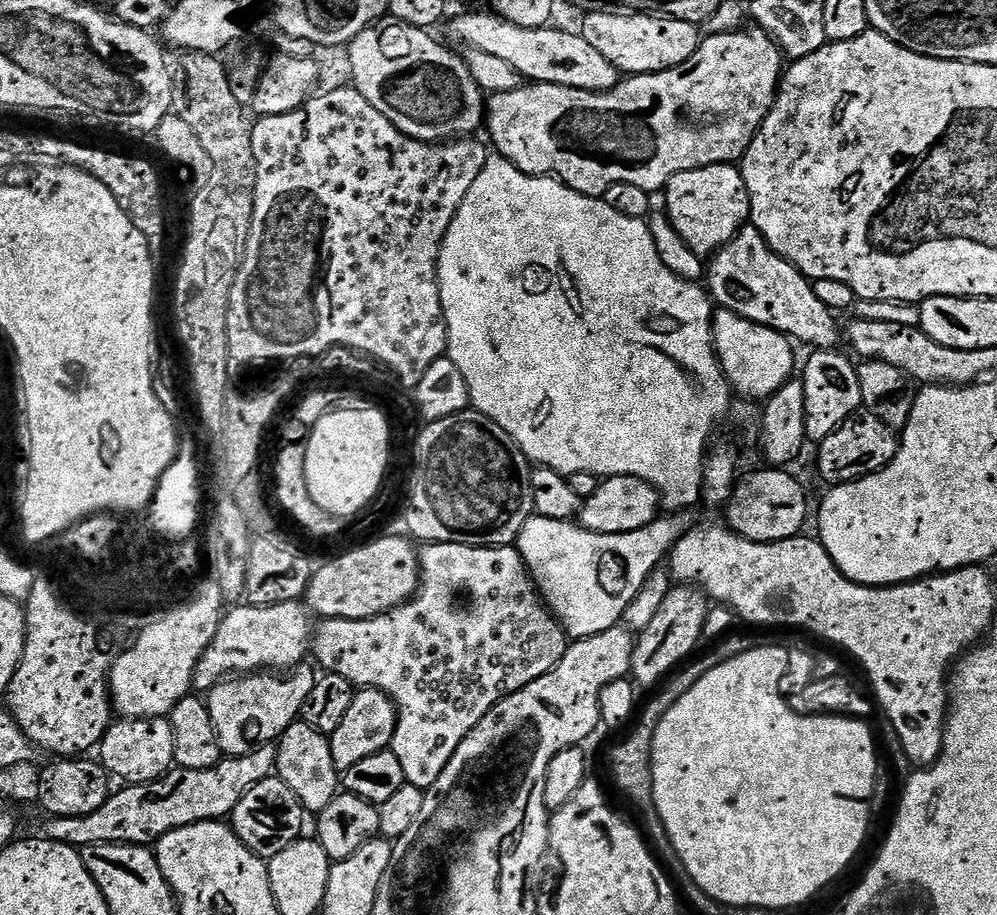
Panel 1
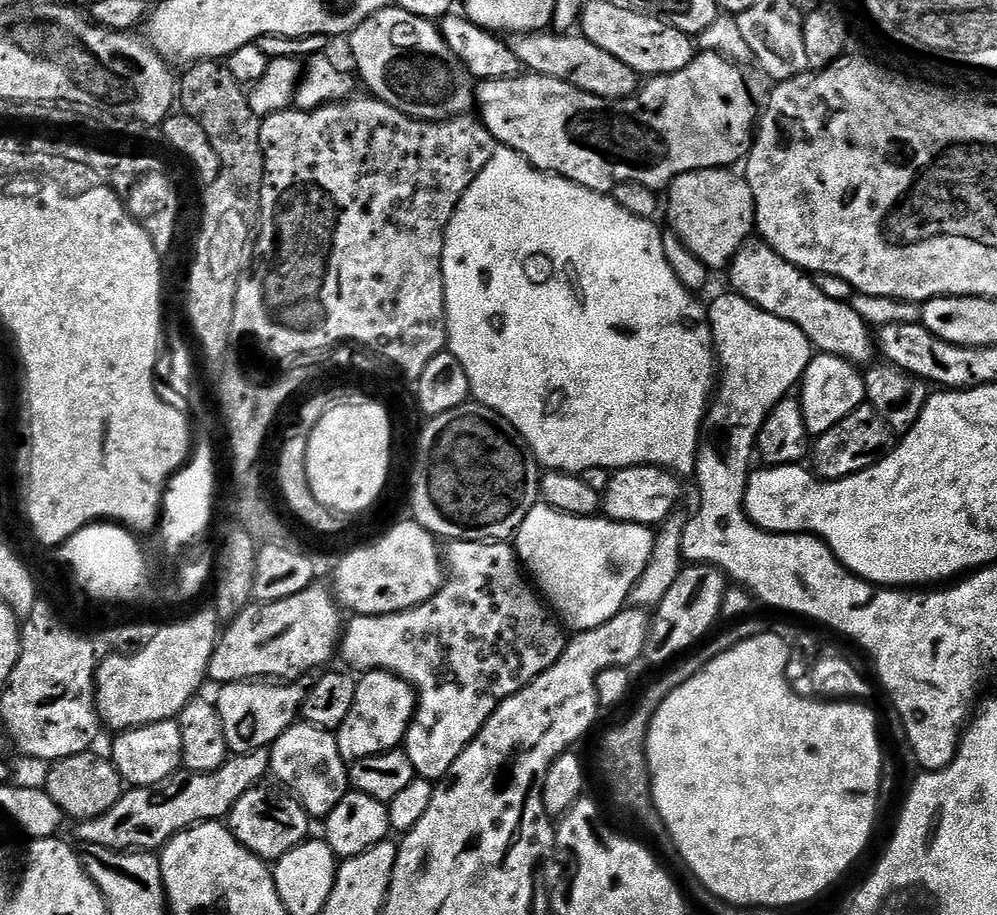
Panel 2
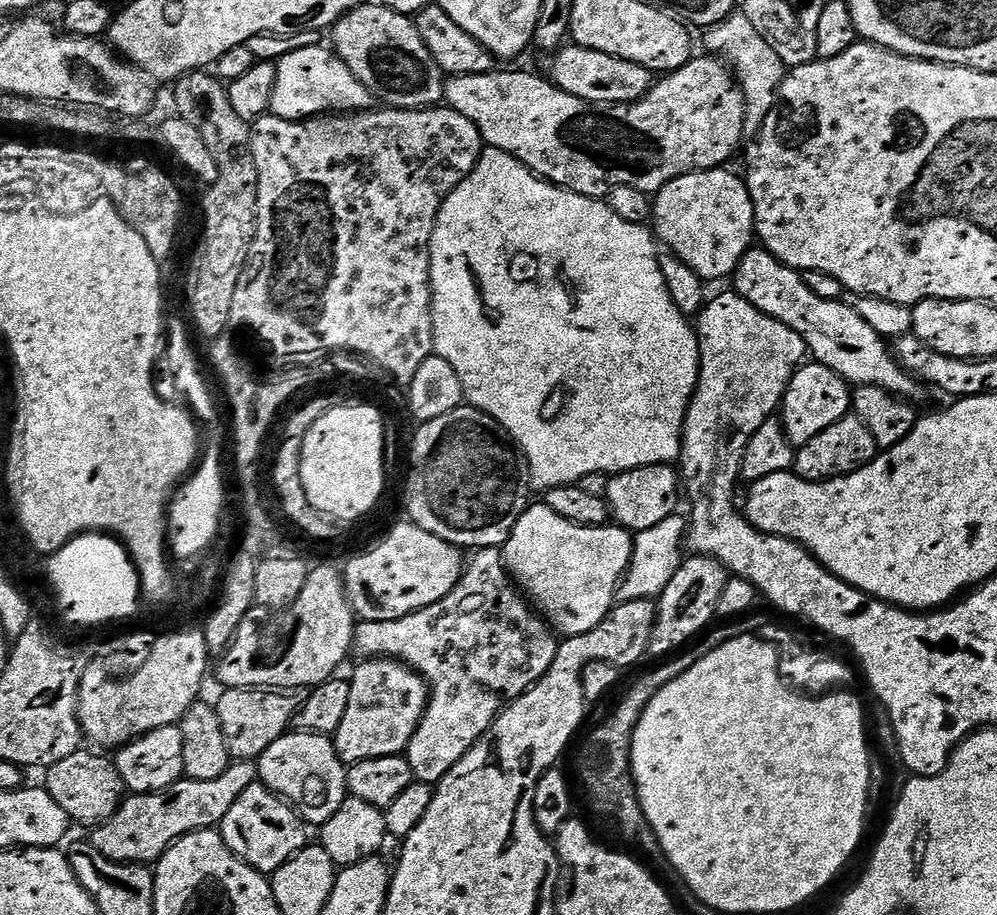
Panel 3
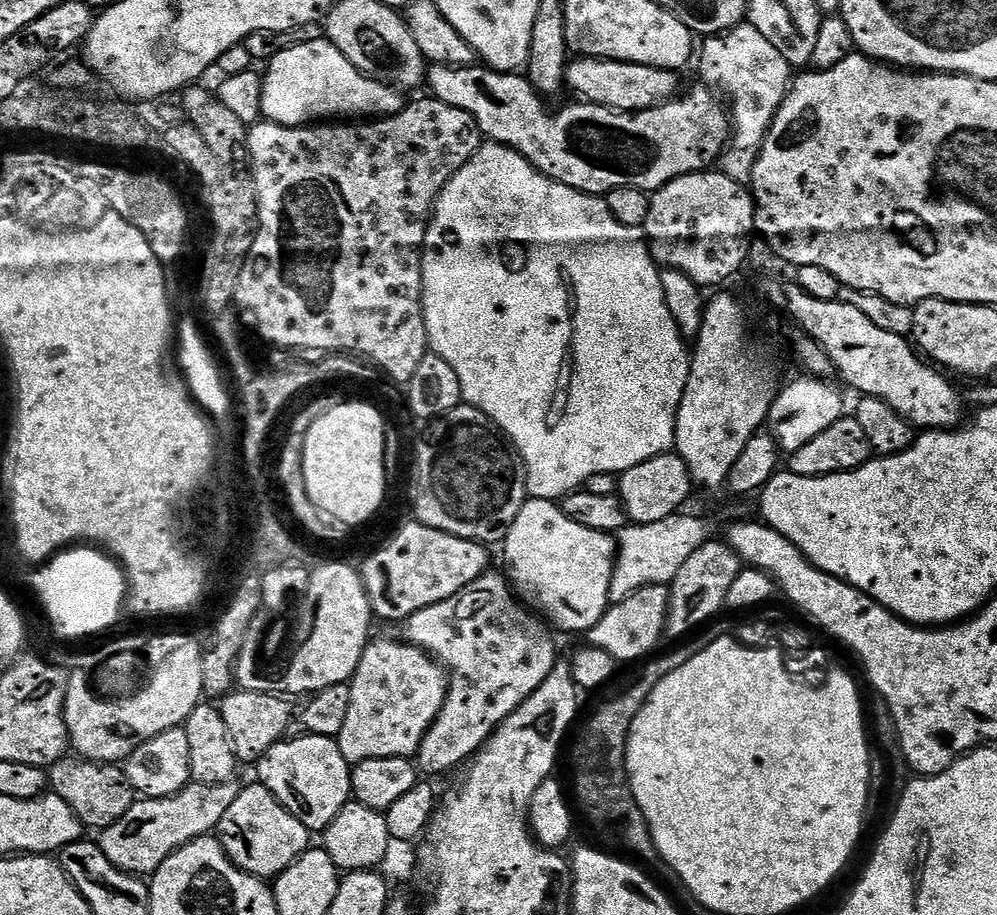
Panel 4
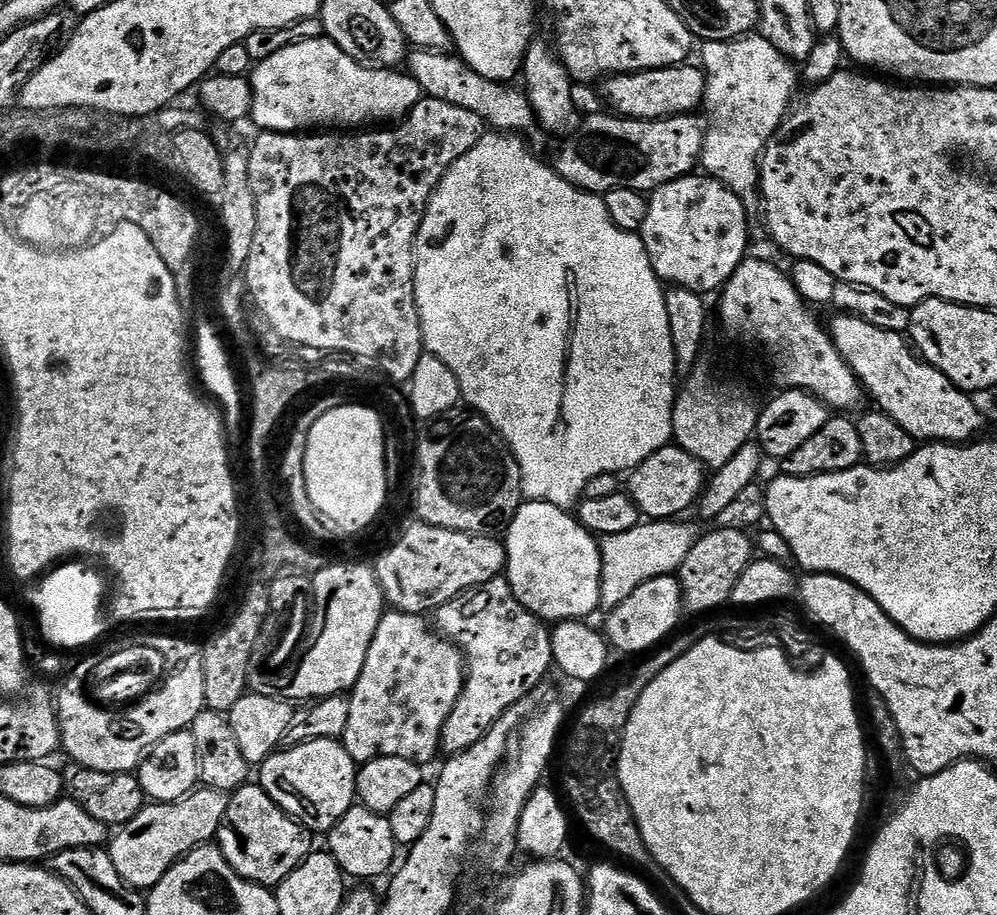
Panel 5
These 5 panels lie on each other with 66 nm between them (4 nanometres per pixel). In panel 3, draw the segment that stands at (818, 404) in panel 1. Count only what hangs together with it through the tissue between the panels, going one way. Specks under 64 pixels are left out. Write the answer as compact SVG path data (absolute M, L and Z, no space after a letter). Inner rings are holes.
M808 362L797 368L782 405L784 433L788 435L793 449L806 446L806 442L810 442L814 434L822 434L826 426L834 426L834 422L849 415L853 404L854 392L848 381L842 379L834 370L827 368L825 364Z

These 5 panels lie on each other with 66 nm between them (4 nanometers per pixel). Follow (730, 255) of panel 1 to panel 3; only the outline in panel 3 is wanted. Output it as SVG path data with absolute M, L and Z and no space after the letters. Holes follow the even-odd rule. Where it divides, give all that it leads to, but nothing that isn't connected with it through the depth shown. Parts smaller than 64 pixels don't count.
M763 247L749 248L736 268L735 280L736 293L770 318L793 328L806 342L811 359L837 372L849 385L885 388L909 402L916 402L919 398L921 381L894 358L889 341L876 333L874 326L870 326L858 310L851 308L843 299L818 298L797 269L787 268Z

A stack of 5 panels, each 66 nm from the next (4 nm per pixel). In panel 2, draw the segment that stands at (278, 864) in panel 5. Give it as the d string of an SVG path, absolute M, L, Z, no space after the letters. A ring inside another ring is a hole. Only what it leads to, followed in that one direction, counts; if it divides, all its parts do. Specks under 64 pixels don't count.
M264 787L252 788L242 794L242 798L238 798L230 813L230 827L242 847L248 848L265 862L275 862L281 860L290 850L294 850L294 846L309 839L310 817L295 796L279 787Z

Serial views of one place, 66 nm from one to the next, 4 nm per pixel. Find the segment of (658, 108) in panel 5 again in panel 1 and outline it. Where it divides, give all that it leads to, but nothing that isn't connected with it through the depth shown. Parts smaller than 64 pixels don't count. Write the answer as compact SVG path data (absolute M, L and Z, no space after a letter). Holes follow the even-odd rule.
M485 10L454 17L448 32L454 39L461 40L464 48L482 50L482 54L494 54L502 58L502 62L510 62L510 66L514 66L514 70L518 70L528 82L561 84L587 92L608 92L620 83L620 69L606 62L606 58L602 58L602 54L598 54L598 50L586 42L583 34L576 33L575 36L572 32L552 27L523 28Z

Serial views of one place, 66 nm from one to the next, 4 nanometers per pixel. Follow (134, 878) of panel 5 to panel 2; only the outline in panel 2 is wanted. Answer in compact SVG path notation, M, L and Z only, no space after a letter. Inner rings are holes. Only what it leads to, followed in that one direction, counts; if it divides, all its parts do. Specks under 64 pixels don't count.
M260 748L257 752L233 755L217 772L186 772L164 780L149 788L132 788L125 791L106 814L93 820L81 820L75 825L81 845L93 844L109 848L111 852L155 853L163 849L179 832L205 822L220 822L250 789L270 772L270 752Z

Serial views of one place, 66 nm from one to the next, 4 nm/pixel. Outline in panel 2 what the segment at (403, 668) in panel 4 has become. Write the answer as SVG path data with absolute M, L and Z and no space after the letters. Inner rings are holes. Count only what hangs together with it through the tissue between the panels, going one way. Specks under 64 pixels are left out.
M391 672L363 673L356 680L354 706L350 706L350 714L334 732L340 757L351 762L399 749L412 724L416 701L416 692Z

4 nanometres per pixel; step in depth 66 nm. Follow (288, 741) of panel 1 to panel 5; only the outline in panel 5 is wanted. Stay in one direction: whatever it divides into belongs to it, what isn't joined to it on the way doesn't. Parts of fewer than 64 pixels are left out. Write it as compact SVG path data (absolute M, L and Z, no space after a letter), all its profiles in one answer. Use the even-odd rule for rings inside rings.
M311 740L293 748L284 748L272 753L270 759L259 765L258 783L276 805L293 820L313 834L327 834L333 826L350 810L358 800L356 795L356 773L358 765L350 758L340 740Z

